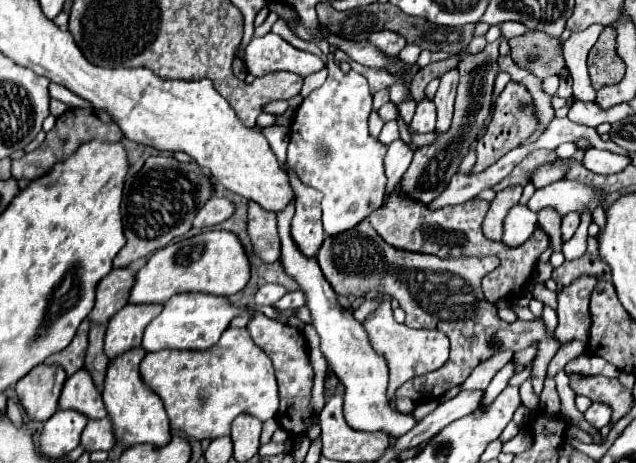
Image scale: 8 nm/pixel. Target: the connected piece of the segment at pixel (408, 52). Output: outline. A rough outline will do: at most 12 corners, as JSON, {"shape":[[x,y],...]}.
{"shape":[[415,44],[399,52],[399,60],[413,64],[417,62],[421,48]]}

